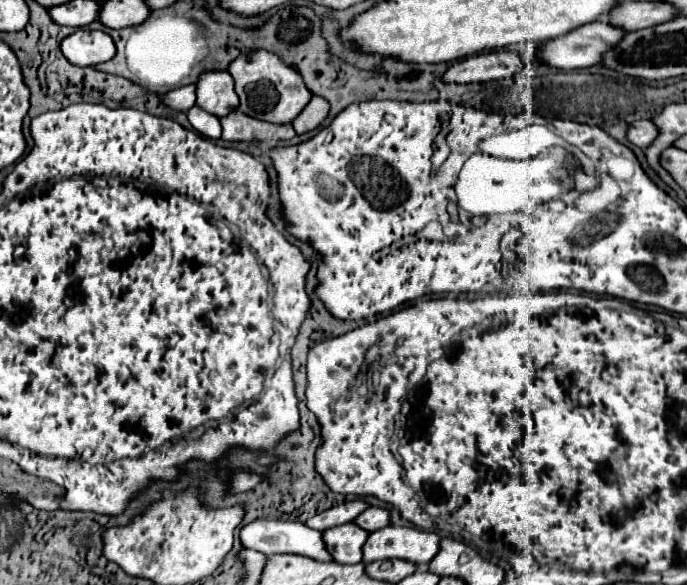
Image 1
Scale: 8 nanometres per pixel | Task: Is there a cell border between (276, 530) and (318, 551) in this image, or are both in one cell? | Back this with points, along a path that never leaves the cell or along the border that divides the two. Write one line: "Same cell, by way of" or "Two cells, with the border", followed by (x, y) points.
Same cell, by way of (291, 532)

